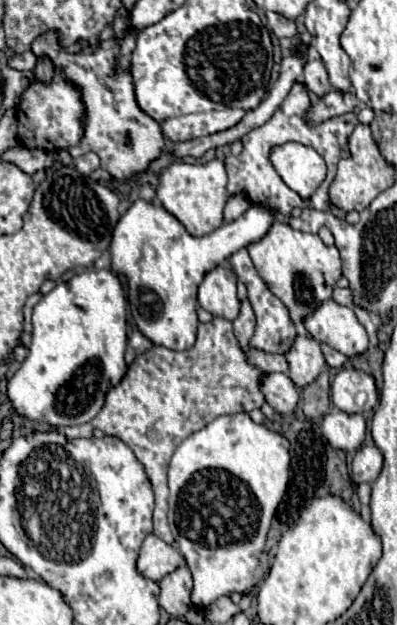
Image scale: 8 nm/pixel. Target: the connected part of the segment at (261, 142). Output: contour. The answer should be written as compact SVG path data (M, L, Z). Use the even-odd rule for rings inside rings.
M294 83L288 97L284 99L284 103L278 107L278 111L272 115L272 119L268 123L264 123L262 127L258 129L252 129L248 135L242 137L242 143L244 143L244 151L234 157L234 155L228 155L224 159L224 165L226 165L226 173L228 173L228 195L246 195L252 203L258 203L258 205L268 205L270 209L282 213L282 215L290 215L290 211L294 207L300 207L300 209L320 209L320 211L328 211L330 209L330 199L328 199L328 187L330 183L334 181L334 175L336 175L336 165L338 165L338 159L346 157L348 155L348 149L346 149L346 143L348 143L348 137L352 133L352 129L358 125L358 119L354 113L346 113L346 115L338 115L338 117L330 117L318 125L312 125L308 119L306 119L306 111L310 109L310 97L308 97L308 89L302 85L302 83ZM288 141L296 141L296 143L302 143L302 145L308 145L312 149L316 149L322 159L326 161L326 167L328 167L328 173L324 177L324 181L318 185L318 189L314 191L314 195L310 199L302 199L300 195L296 195L296 191L290 191L290 187L280 179L280 175L276 173L276 169L272 167L270 163L270 149L274 145L282 145L282 143L288 143Z

